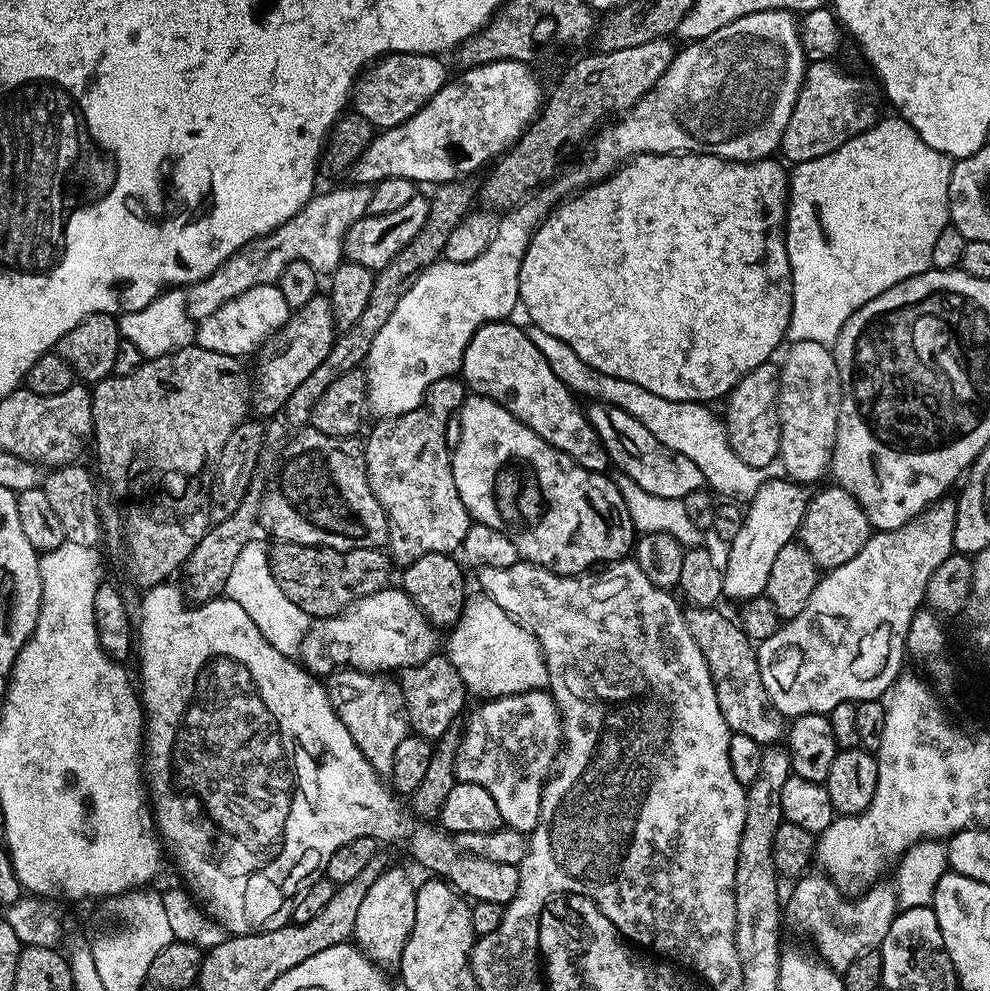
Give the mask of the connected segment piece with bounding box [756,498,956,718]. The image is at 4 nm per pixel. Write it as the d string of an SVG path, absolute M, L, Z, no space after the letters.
M941 498L937 500L936 503L925 508L920 515L915 516L910 522L892 532L873 531L869 535L868 541L862 546L862 550L858 550L858 554L854 554L854 558L850 558L850 562L842 562L842 566L838 566L831 569L827 574L821 575L820 581L814 586L814 594L810 594L810 602L806 602L802 614L798 614L790 621L781 623L780 629L774 634L770 634L770 638L759 641L756 648L756 661L762 676L762 686L766 688L768 701L785 718L795 718L811 712L827 714L832 712L834 706L839 704L851 704L861 700L880 700L891 689L896 677L900 675L905 667L904 656L906 657L906 649L908 647L910 622L916 617L917 612L921 611L924 604L926 582L930 582L930 574L934 574L934 570L938 570L938 566L942 566L942 562L946 562L946 558L953 555L954 552L952 543L954 542L954 522L956 521L956 500L948 499Z

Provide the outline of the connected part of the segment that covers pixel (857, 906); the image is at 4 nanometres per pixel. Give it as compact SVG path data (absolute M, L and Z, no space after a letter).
M805 874L795 881L792 897L786 900L786 920L812 939L815 955L836 973L842 974L863 952L879 949L898 911L895 887L877 882L863 894L849 898L823 874Z

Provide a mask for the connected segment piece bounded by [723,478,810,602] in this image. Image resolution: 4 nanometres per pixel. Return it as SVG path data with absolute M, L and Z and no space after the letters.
M787 478L768 480L760 490L751 498L747 505L748 513L744 516L744 521L740 524L740 529L736 532L736 537L732 540L732 545L728 548L728 564L723 565L724 570L724 596L727 599L747 602L756 596L765 595L770 569L774 567L774 558L778 558L778 550L782 546L793 543L797 539L800 531L800 524L804 521L804 512L808 508L810 499L809 493L795 480Z

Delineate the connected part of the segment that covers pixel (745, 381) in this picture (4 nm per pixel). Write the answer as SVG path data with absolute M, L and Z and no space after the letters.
M776 362L758 366L747 372L726 397L728 409L722 412L722 419L727 425L729 446L752 467L769 466L780 454L780 370L781 365Z

